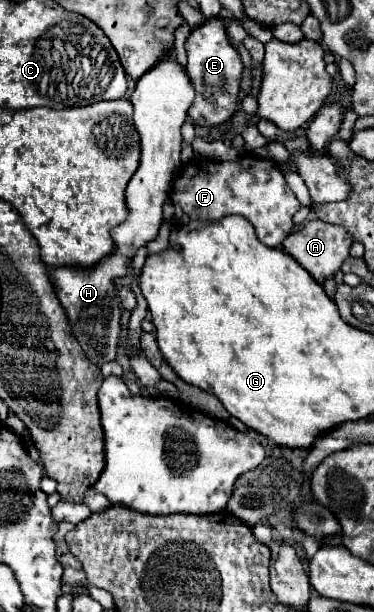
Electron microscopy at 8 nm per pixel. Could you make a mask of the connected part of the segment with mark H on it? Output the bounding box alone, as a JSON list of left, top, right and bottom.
[48,55,194,367]

